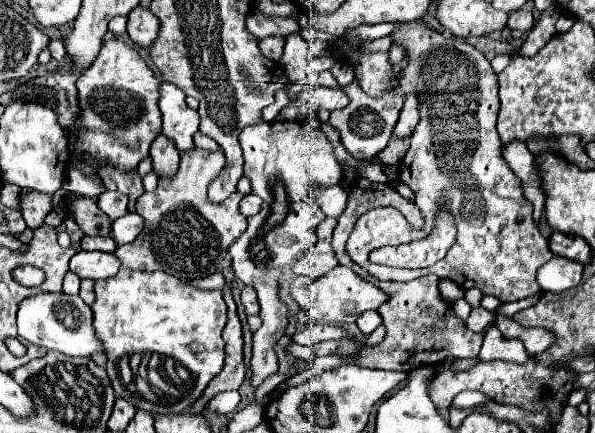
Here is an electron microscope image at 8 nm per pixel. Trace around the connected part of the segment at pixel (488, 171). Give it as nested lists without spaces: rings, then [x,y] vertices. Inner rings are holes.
[[[408,22],[400,28],[396,28],[390,38],[392,44],[398,44],[406,52],[406,66],[402,70],[402,82],[414,82],[414,92],[418,94],[418,112],[420,122],[416,124],[412,136],[410,136],[410,148],[406,156],[400,162],[400,180],[408,182],[408,186],[414,192],[414,204],[420,208],[424,220],[430,224],[416,230],[412,228],[406,218],[393,207],[380,207],[366,212],[356,222],[350,238],[348,238],[348,254],[350,258],[360,264],[364,270],[372,272],[372,276],[380,280],[412,280],[420,278],[424,274],[436,274],[438,278],[448,278],[462,288],[478,286],[482,294],[494,294],[502,302],[522,300],[530,294],[540,292],[540,286],[536,284],[536,268],[544,264],[554,254],[548,248],[548,242],[538,232],[538,226],[532,220],[532,204],[522,196],[522,182],[512,172],[512,168],[506,164],[502,156],[502,144],[496,132],[496,116],[498,116],[498,74],[494,72],[492,64],[486,60],[486,56],[476,50],[474,46],[460,42],[456,36],[444,36],[442,32],[436,32],[428,28],[426,22]],[[438,196],[450,196],[452,214],[458,218],[458,240],[448,250],[448,256],[444,256],[434,266],[422,269],[390,268],[390,266],[378,265],[368,260],[368,254],[372,250],[383,246],[398,246],[410,240],[418,240],[432,228],[432,218],[436,212],[436,200]]]

